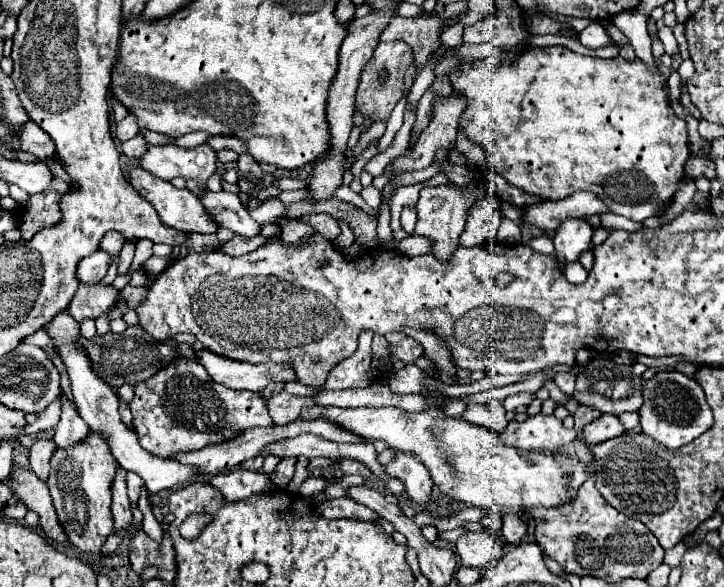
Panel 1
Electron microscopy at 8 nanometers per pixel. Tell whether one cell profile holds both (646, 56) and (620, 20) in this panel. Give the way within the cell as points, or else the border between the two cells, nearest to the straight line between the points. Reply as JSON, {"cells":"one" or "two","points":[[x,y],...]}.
{"cells":"one","points":[[636,37]]}

